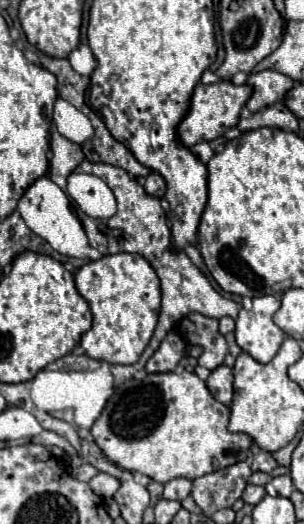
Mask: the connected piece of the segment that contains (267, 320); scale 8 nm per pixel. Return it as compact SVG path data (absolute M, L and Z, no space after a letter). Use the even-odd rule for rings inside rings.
M257 296L253 298L253 308L243 308L235 320L237 346L261 364L267 364L285 340L283 330L273 322L273 314L279 306L275 296Z

